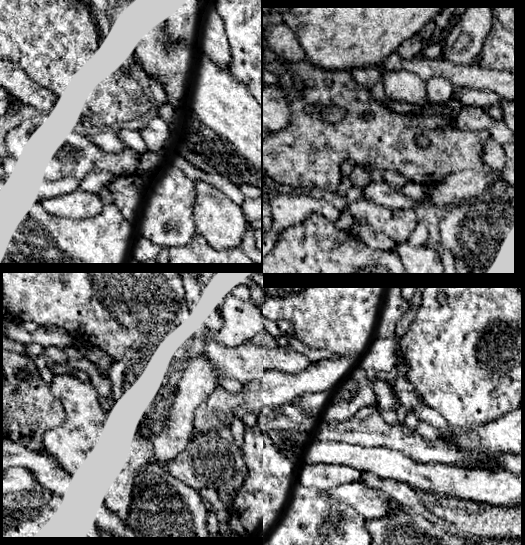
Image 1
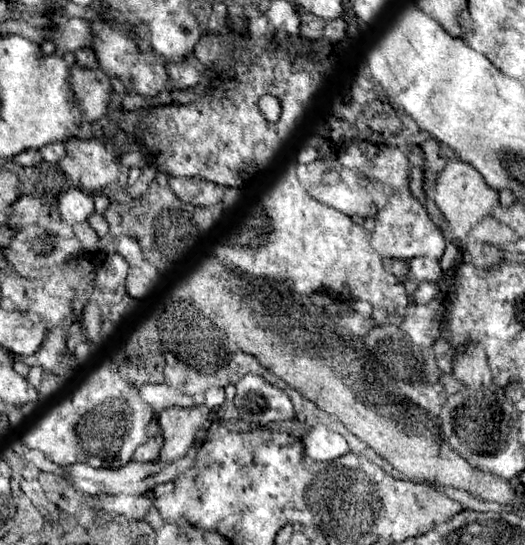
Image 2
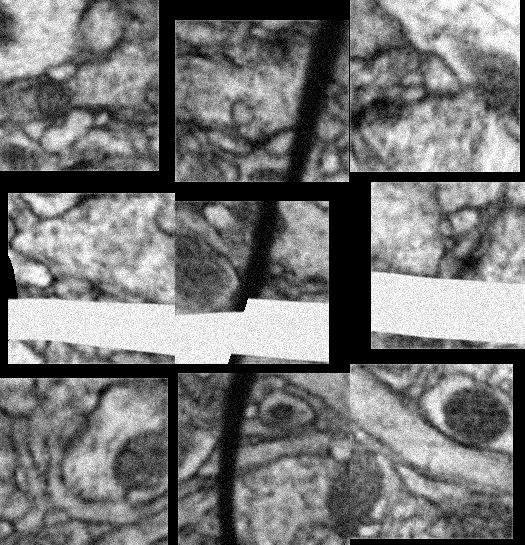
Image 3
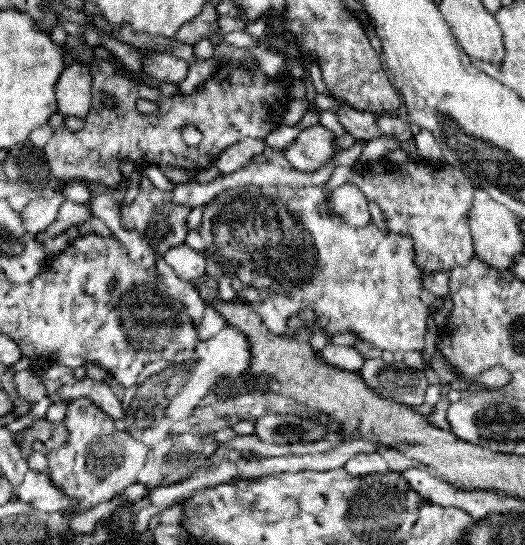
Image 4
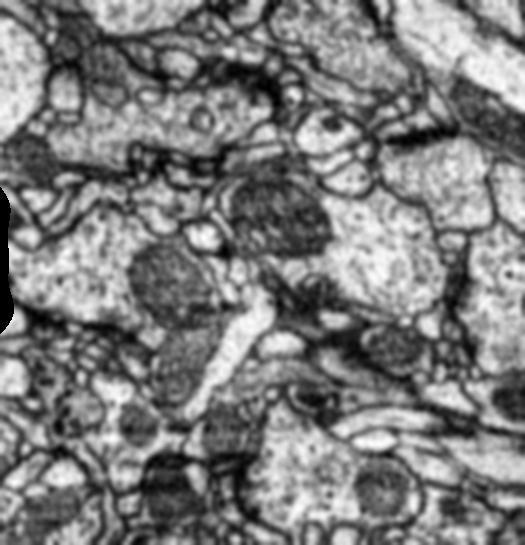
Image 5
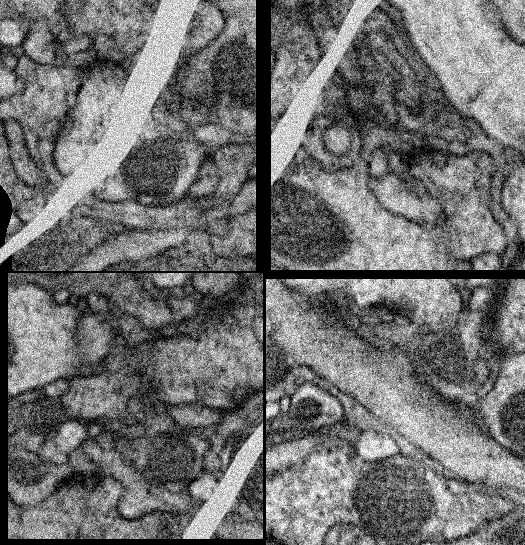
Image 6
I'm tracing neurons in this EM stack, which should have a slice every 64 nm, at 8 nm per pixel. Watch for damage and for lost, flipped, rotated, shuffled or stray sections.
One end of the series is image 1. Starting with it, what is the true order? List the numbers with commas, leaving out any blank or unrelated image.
1, 5, 4, 3, 6, 2

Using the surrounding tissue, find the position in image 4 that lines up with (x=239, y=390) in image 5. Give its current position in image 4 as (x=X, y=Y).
(x=200, y=425)

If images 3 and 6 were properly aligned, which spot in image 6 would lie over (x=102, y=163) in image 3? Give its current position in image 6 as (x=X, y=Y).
(x=95, y=473)

